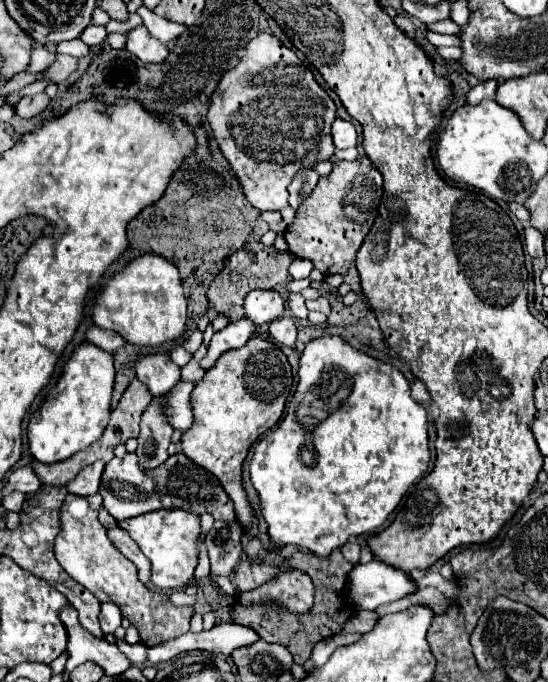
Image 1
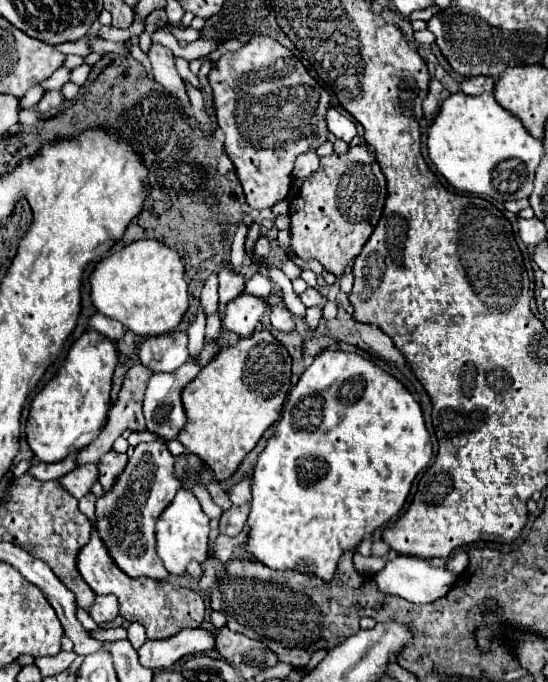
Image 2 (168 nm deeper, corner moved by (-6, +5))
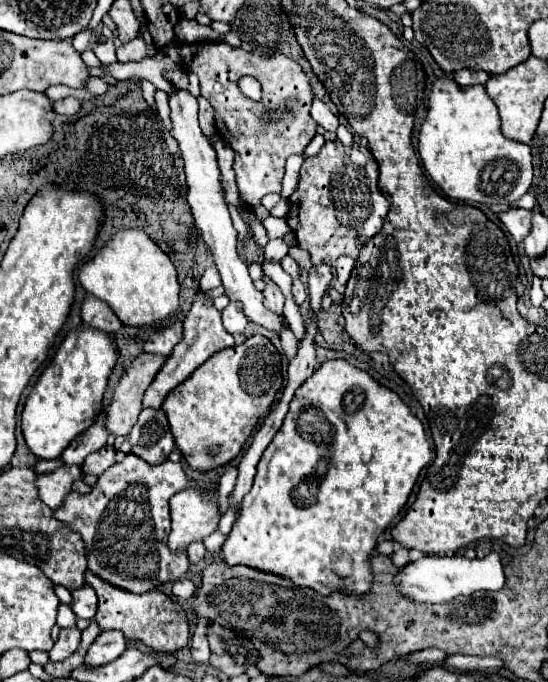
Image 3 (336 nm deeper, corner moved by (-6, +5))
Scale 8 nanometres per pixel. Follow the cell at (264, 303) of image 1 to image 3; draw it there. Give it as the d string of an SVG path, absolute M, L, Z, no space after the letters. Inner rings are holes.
M230 302L224 310L222 310L222 322L224 328L232 334L232 336L242 336L248 324L248 318L244 318L244 310L240 310L238 302Z

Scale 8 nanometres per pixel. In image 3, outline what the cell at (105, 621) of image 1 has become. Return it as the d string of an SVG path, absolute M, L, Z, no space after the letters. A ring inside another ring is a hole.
M84 586L80 590L74 590L72 592L72 610L76 612L78 618L84 618L84 620L92 620L96 616L96 606L98 606L98 596L96 592L90 588L90 586Z

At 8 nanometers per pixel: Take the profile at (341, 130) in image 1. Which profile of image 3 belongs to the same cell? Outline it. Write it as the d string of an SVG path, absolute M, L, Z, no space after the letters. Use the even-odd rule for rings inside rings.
M314 98L310 114L312 114L312 118L314 118L314 120L324 128L324 130L336 132L336 130L338 130L338 126L340 126L338 118L336 118L336 116L330 112L330 108L328 108L322 100L318 100L318 98Z

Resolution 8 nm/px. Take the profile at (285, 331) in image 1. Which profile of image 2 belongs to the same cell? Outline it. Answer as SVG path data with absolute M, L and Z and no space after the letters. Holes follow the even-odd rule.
M274 304L270 308L270 324L280 330L280 332L290 332L296 328L296 322L292 318L292 314L286 310L286 306L282 304Z

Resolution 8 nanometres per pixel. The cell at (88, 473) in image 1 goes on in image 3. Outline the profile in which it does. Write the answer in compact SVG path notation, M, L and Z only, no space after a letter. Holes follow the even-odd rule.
M60 466L52 474L42 474L36 480L40 498L50 506L50 508L60 508L64 498L72 492L72 484L76 480L82 480L84 472L80 466Z

